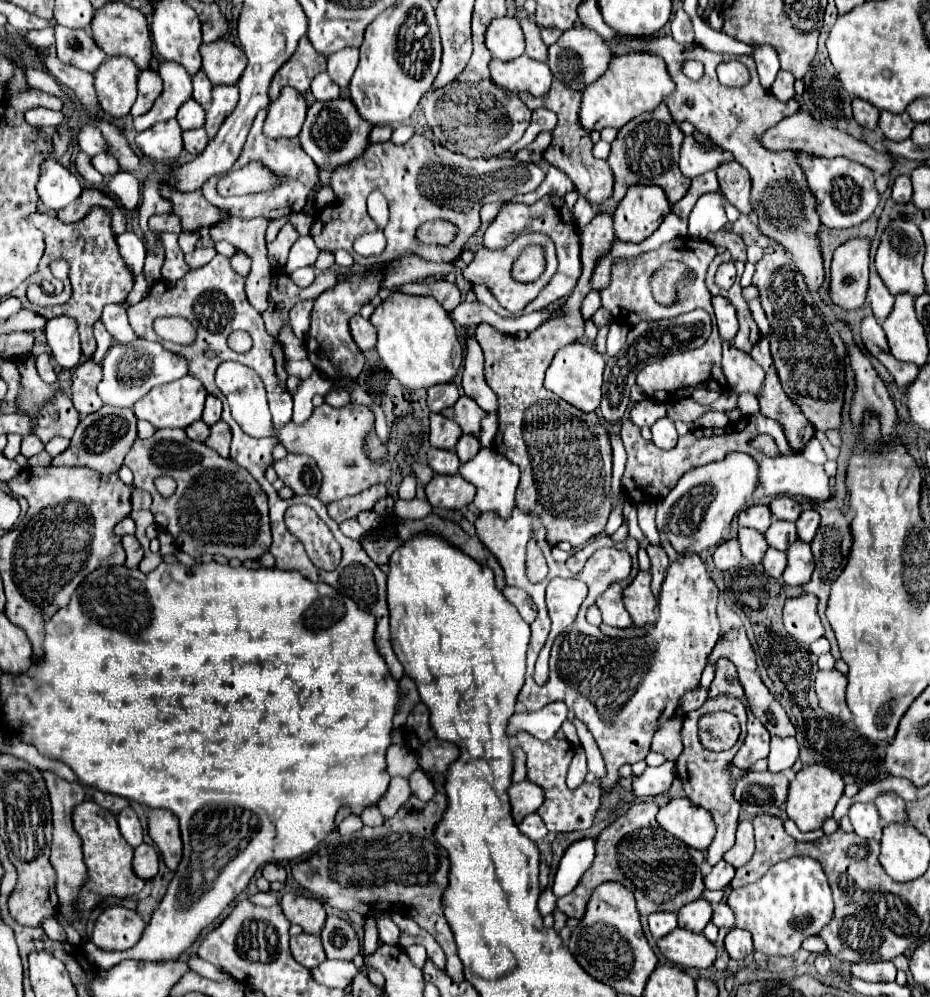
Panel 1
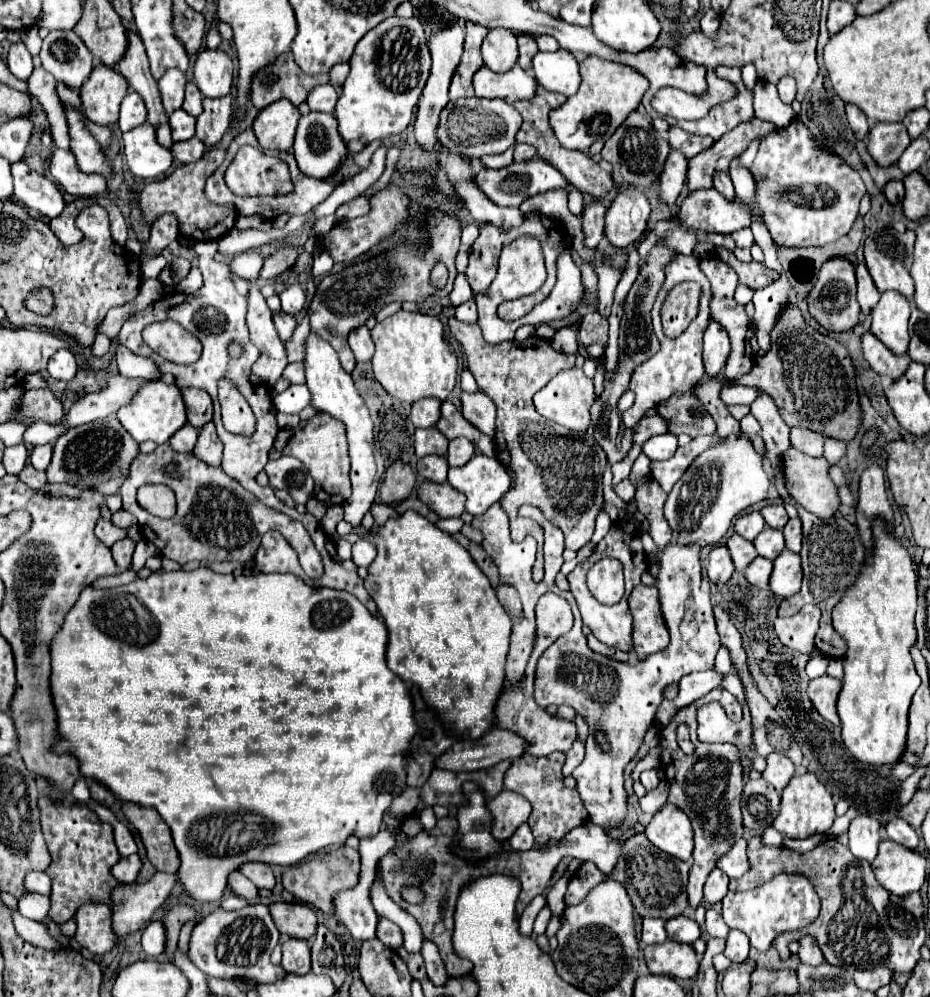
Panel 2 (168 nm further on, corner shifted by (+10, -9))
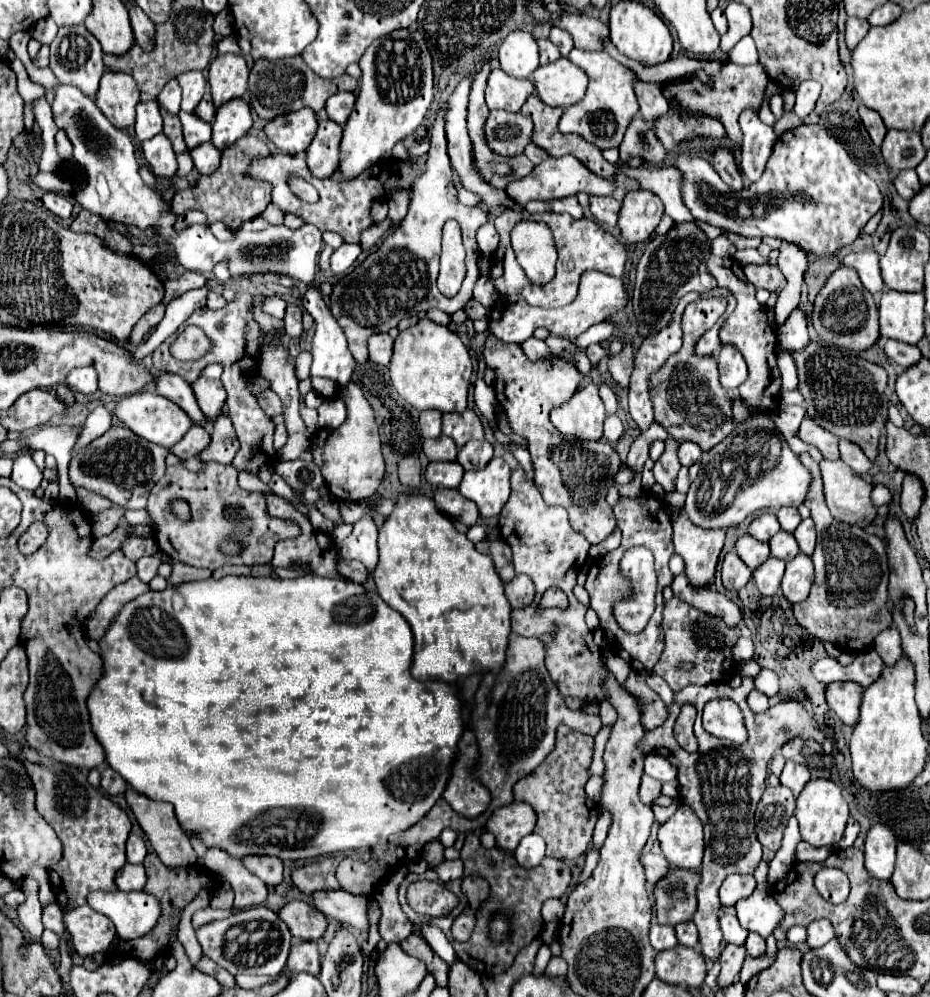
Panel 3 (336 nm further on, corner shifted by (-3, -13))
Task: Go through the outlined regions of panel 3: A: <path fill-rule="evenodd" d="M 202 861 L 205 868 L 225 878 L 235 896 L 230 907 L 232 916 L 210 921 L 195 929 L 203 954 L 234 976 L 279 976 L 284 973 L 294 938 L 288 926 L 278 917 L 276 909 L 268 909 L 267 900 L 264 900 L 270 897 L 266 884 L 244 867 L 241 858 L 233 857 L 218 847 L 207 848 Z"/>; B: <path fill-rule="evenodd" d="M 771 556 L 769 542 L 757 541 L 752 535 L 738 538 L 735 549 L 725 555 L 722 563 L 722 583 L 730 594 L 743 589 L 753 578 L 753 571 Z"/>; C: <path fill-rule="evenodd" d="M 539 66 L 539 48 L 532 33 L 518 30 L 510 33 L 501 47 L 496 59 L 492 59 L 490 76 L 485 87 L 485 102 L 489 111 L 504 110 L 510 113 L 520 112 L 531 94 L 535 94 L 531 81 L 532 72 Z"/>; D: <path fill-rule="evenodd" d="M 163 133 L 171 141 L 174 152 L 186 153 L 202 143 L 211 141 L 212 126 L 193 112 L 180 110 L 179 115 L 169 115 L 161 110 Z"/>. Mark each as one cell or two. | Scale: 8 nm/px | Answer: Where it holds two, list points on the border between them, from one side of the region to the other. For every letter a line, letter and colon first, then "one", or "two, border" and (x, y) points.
A: two, border (265, 904), (260, 903), (250, 906), (233, 914)
B: two, border (734, 549), (737, 556), (752, 572)
C: two, border (497, 57), (500, 67), (509, 76), (530, 78)
D: two, border (176, 116), (179, 118), (182, 138), (188, 150)

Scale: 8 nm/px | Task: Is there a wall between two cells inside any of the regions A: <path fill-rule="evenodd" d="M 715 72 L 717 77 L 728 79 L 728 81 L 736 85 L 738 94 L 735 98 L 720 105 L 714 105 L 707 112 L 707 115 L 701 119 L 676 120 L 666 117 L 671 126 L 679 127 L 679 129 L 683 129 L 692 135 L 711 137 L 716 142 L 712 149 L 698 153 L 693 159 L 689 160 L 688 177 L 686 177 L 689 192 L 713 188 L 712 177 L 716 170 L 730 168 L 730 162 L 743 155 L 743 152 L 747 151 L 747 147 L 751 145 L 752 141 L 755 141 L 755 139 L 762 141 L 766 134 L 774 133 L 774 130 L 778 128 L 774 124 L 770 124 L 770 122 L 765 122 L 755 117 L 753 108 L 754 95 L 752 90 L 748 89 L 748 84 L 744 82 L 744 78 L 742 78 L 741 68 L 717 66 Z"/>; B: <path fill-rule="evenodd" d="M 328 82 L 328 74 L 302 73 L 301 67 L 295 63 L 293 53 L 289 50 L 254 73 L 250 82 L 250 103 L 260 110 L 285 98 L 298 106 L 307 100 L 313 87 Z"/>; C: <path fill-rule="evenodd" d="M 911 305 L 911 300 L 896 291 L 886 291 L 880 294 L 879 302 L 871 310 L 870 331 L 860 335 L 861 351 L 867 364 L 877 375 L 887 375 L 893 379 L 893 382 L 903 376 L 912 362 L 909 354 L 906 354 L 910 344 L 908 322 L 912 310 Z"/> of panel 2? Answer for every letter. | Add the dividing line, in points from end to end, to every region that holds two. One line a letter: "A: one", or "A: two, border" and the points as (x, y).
A: two, border (755, 117), (748, 121), (740, 122), (715, 141)
B: one
C: two, border (869, 331), (893, 353), (898, 355), (905, 354)

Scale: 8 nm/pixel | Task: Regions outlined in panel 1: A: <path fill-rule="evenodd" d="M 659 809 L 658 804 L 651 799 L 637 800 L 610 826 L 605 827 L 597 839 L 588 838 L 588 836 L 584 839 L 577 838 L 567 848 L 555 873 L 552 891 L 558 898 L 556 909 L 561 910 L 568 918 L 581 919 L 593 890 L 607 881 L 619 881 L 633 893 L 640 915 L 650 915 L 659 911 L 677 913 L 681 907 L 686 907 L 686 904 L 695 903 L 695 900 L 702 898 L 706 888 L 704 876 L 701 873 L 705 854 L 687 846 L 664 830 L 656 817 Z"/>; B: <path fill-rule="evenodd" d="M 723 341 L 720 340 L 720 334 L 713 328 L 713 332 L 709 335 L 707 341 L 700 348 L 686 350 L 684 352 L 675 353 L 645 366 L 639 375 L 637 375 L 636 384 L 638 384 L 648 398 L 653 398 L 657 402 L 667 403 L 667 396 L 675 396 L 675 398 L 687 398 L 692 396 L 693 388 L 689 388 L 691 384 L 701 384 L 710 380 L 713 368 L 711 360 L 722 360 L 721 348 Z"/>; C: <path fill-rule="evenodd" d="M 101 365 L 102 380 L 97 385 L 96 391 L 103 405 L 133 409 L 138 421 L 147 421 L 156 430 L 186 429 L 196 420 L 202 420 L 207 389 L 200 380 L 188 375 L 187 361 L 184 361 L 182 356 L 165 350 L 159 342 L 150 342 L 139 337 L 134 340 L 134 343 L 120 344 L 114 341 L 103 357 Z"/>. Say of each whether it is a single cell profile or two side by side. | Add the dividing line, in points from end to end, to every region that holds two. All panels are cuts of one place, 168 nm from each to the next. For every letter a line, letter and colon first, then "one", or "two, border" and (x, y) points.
A: two, border (596, 839), (594, 855), (589, 867), (570, 892), (558, 899)
B: one
C: two, border (187, 375), (185, 374), (170, 382), (154, 386), (132, 408)

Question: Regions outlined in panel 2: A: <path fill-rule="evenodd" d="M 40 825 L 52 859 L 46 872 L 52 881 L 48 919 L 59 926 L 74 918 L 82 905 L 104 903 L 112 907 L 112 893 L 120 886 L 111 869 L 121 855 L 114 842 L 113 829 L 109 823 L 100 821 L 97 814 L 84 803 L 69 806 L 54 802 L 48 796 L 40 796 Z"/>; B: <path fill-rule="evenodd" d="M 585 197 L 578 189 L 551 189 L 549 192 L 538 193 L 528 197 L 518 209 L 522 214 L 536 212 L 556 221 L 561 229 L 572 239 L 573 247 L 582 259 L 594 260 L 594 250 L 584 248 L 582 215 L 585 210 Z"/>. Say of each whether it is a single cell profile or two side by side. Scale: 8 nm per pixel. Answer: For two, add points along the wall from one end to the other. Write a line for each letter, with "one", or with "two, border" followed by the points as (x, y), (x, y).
A: one
B: two, border (568, 190), (567, 207), (580, 219)

